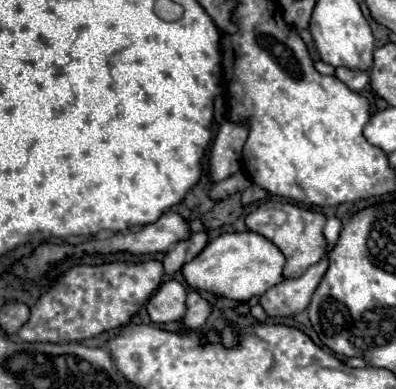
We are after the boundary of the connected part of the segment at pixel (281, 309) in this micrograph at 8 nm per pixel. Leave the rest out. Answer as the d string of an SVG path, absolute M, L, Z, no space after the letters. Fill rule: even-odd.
M328 257L308 267L308 271L302 277L280 281L260 297L260 305L270 317L294 317L302 313L308 307L312 293L318 287L326 267Z

